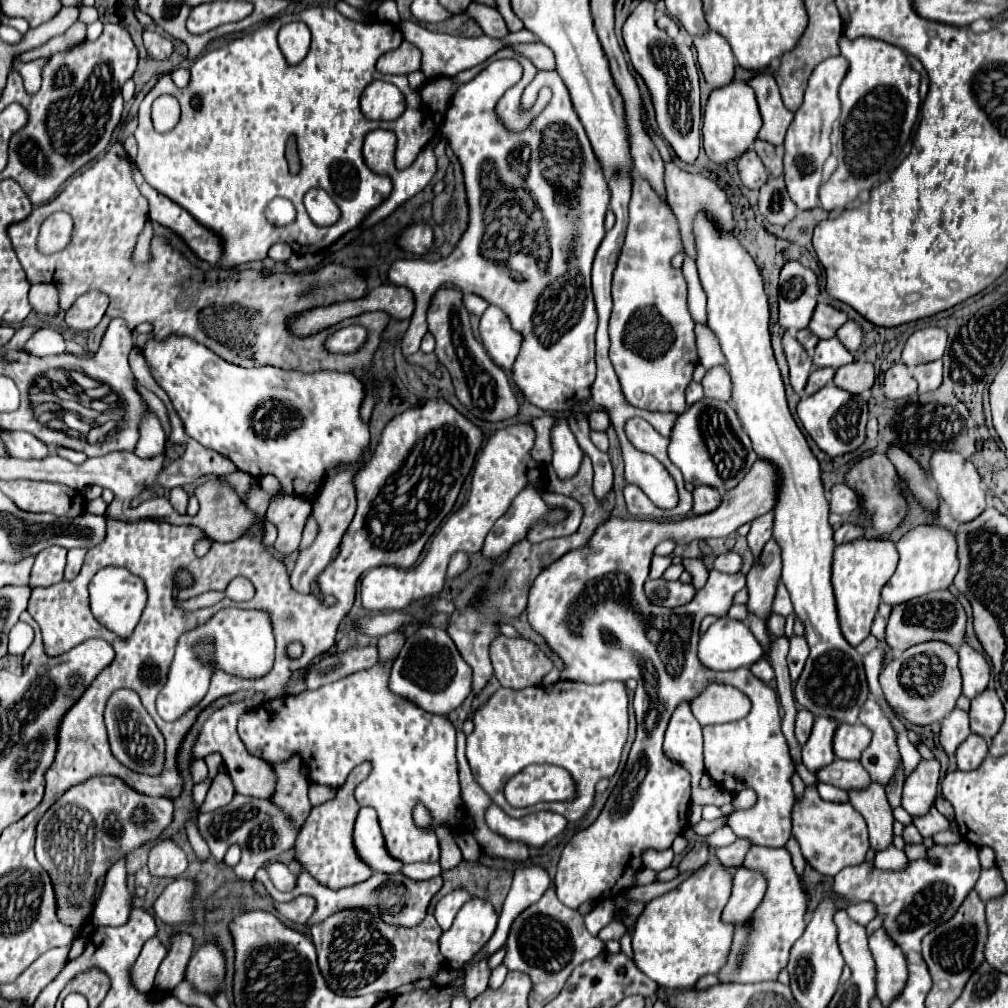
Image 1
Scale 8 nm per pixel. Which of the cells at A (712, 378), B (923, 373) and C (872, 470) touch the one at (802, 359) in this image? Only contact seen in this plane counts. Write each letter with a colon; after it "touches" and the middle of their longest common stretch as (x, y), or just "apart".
A: apart
B: apart
C: apart

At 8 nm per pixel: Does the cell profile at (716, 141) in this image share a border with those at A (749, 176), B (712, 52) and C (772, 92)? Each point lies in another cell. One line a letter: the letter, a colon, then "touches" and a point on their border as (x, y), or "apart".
A: touches (744, 153)
B: touches (721, 86)
C: touches (757, 107)

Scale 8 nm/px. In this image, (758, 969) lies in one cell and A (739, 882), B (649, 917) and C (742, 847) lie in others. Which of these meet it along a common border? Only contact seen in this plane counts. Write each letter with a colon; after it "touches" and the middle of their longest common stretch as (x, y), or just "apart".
A: touches (762, 897)
B: touches (728, 951)
C: touches (746, 855)

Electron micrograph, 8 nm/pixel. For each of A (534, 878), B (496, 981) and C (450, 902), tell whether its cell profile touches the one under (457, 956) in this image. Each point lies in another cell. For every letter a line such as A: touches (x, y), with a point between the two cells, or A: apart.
A: touches (485, 944)
B: apart
C: touches (456, 915)

